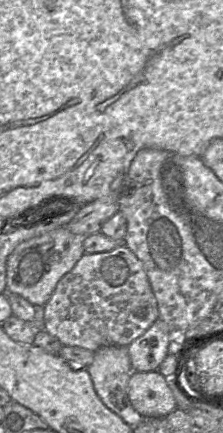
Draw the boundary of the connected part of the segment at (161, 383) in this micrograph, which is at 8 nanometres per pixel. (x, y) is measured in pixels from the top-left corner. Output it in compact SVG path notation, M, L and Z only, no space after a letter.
M133 371L128 396L133 408L143 417L163 417L177 408L169 379L159 371Z

